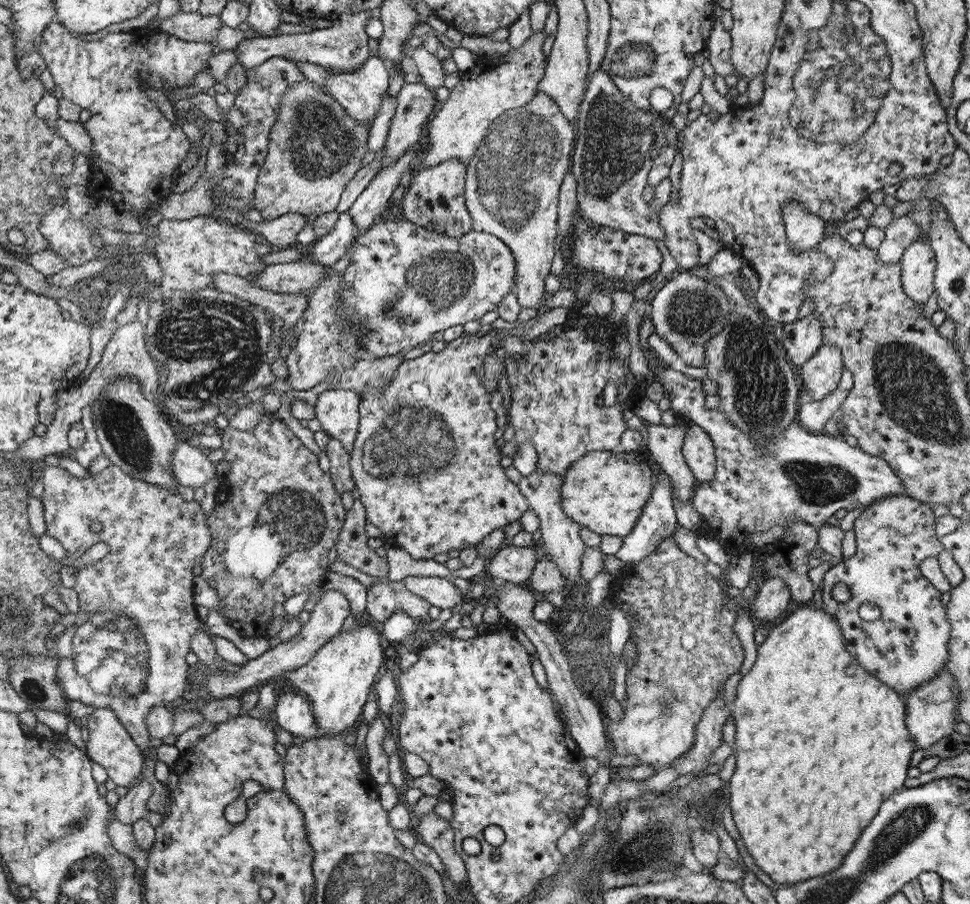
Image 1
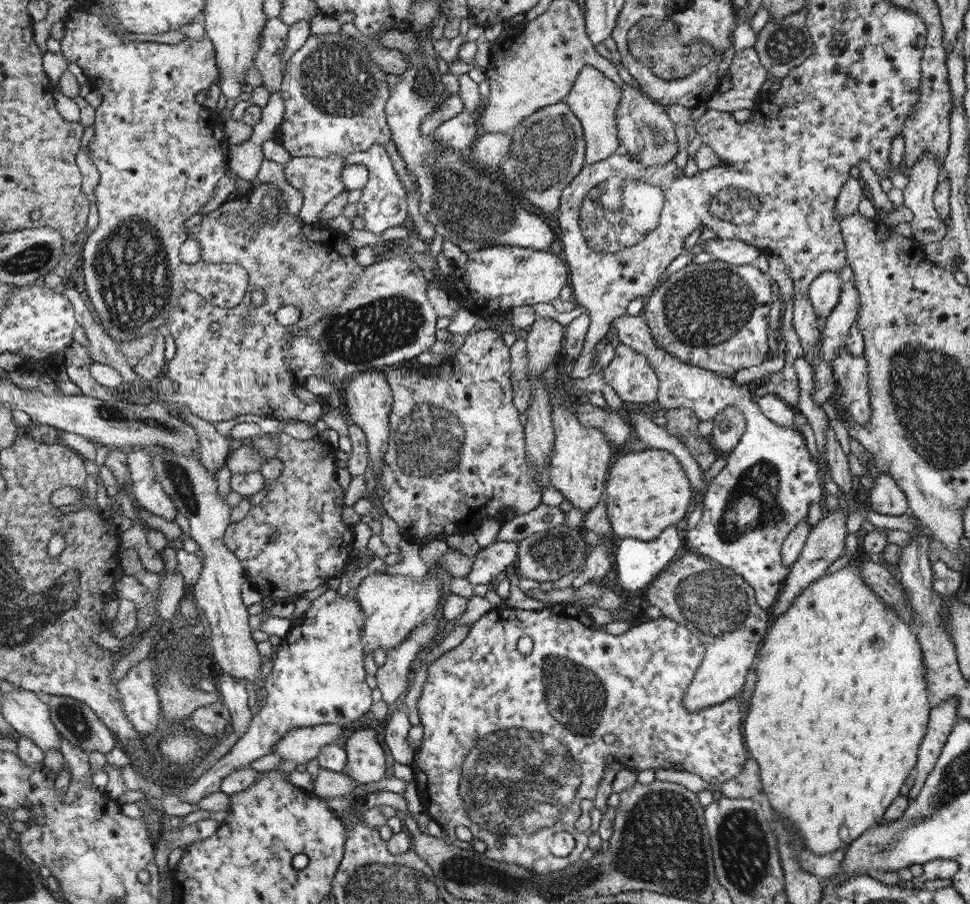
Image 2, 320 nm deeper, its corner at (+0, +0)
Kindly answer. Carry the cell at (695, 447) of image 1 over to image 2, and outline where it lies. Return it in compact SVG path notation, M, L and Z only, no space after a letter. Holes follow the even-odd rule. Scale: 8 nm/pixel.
M726 408L719 412L712 422L714 428L708 438L709 444L720 454L729 454L740 443L746 431L746 420L738 408Z

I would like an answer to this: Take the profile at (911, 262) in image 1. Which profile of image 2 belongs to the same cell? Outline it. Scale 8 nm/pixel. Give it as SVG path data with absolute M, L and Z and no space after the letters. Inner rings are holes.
M932 151L923 154L922 160L918 160L918 164L914 164L914 168L910 169L908 184L904 191L904 204L906 208L914 213L914 218L910 221L912 228L912 238L916 240L922 247L936 245L936 243L944 238L947 229L939 212L936 210L935 201L939 196L938 183L944 176L942 167L936 162L936 156Z

